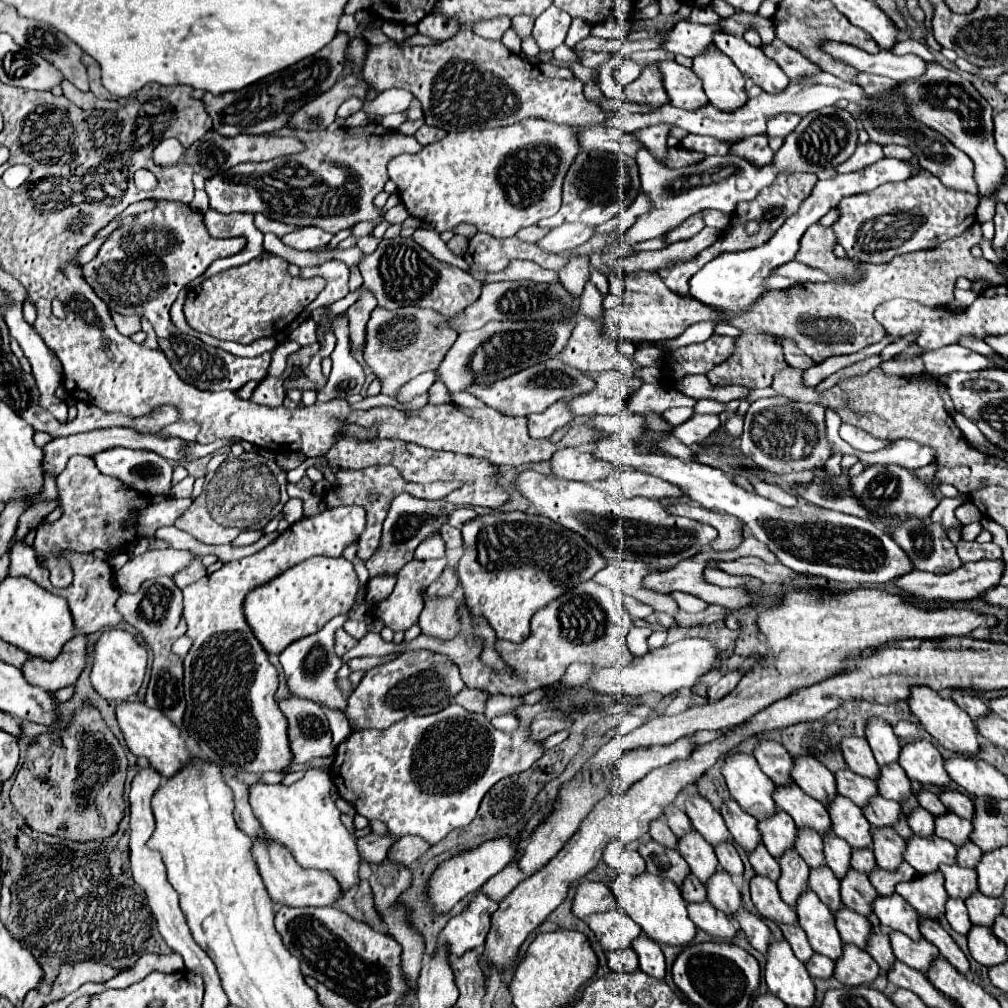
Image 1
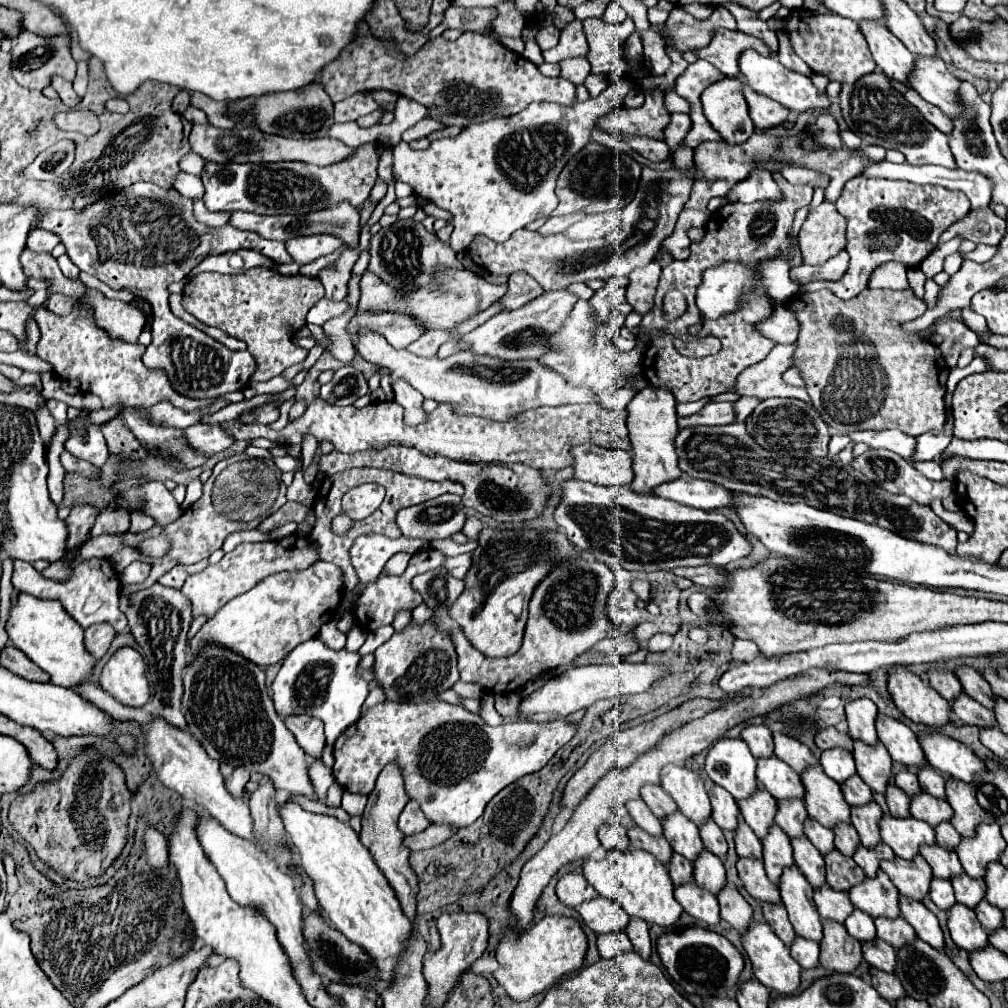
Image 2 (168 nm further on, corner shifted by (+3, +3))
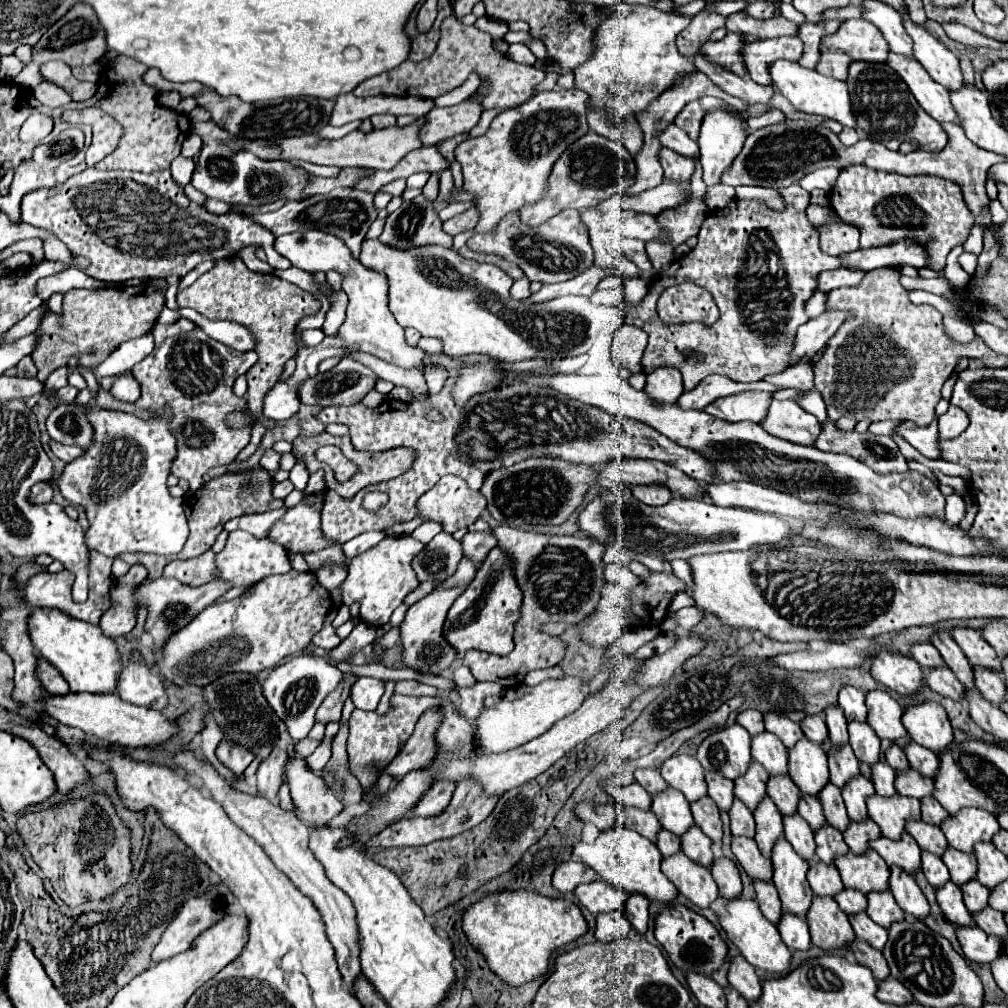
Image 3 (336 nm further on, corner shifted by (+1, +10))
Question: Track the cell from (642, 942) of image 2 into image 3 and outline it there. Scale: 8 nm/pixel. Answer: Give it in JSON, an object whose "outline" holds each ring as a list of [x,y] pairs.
{"outline":[[[628,896],[624,904],[626,918],[638,934],[644,934],[648,930],[648,904],[650,902],[644,896]]]}

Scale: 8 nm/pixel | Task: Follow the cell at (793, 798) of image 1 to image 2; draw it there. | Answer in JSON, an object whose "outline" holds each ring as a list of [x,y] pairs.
{"outline":[[[776,755],[758,759],[756,777],[758,777],[758,783],[764,789],[768,789],[772,793],[772,797],[776,797],[776,799],[790,799],[790,797],[802,799],[800,775],[792,767],[788,767],[788,763],[778,759]]]}

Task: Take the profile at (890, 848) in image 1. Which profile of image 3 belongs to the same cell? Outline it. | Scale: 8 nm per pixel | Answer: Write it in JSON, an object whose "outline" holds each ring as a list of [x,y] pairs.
{"outline":[[[862,774],[852,778],[844,788],[842,788],[842,796],[846,802],[846,810],[850,820],[866,820],[868,818],[868,810],[866,810],[866,800],[868,796],[874,796],[874,784],[864,778]]]}

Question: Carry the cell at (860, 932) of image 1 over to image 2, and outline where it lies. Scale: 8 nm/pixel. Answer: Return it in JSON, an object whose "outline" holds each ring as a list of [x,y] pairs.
{"outline":[[[822,885],[822,887],[814,889],[814,903],[816,903],[822,919],[834,919],[838,923],[844,923],[846,915],[850,915],[850,911],[854,911],[854,905],[850,903],[848,895],[832,889],[830,885]]]}

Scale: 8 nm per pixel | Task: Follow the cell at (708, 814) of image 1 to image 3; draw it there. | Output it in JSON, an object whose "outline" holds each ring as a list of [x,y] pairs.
{"outline":[[[680,754],[668,758],[662,768],[662,778],[676,790],[680,790],[688,802],[696,802],[706,796],[706,782],[704,782],[704,768],[694,756]]]}

